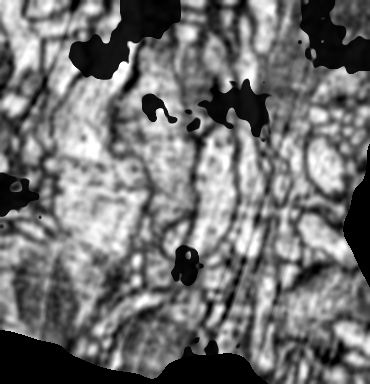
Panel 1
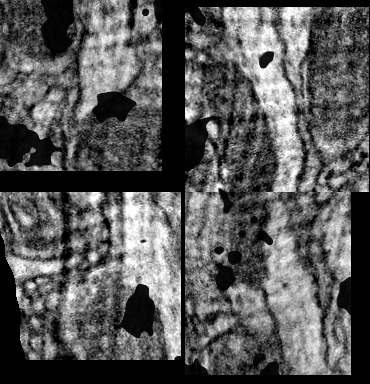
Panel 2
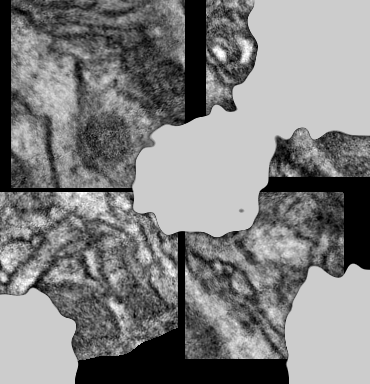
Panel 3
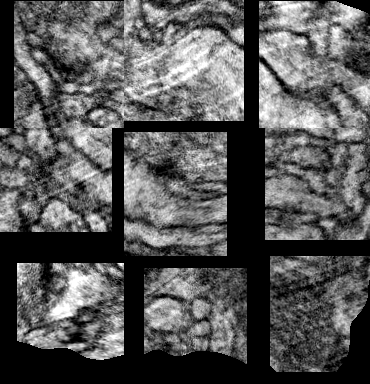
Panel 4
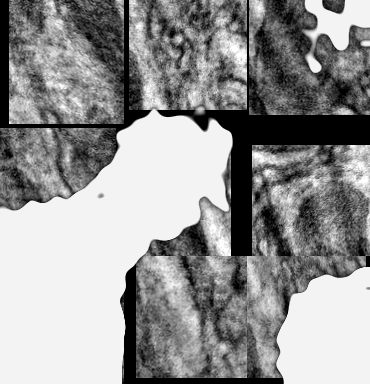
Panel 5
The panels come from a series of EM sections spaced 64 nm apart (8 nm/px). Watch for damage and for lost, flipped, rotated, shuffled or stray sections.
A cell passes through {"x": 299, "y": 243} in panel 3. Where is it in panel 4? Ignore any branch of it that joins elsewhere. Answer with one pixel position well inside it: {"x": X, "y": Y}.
{"x": 172, "y": 315}

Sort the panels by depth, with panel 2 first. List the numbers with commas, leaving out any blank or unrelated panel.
2, 5, 3, 1, 4

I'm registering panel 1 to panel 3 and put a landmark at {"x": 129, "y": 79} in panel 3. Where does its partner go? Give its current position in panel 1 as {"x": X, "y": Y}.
{"x": 171, "y": 76}

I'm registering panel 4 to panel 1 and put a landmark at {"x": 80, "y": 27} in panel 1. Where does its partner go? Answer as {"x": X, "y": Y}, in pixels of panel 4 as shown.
{"x": 323, "y": 84}

